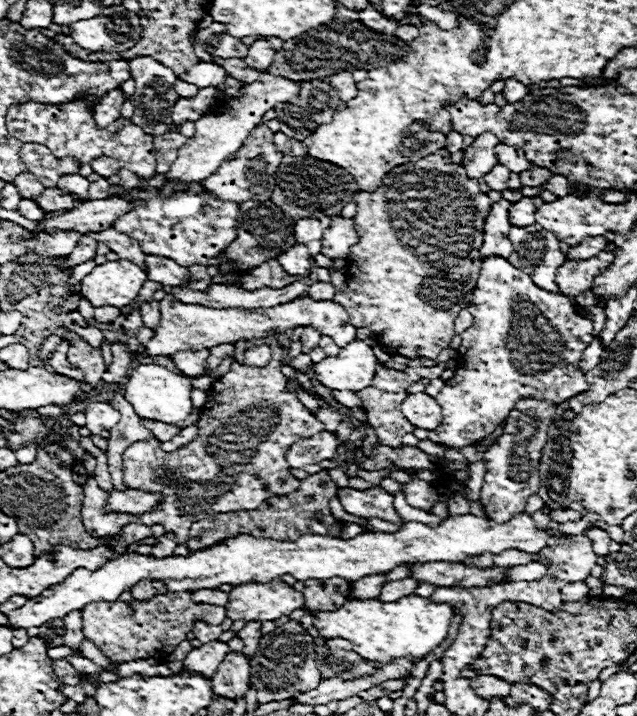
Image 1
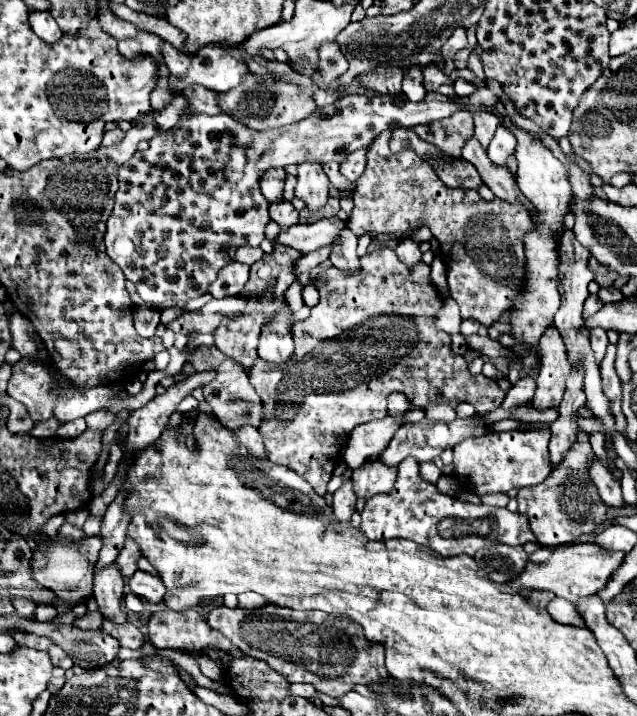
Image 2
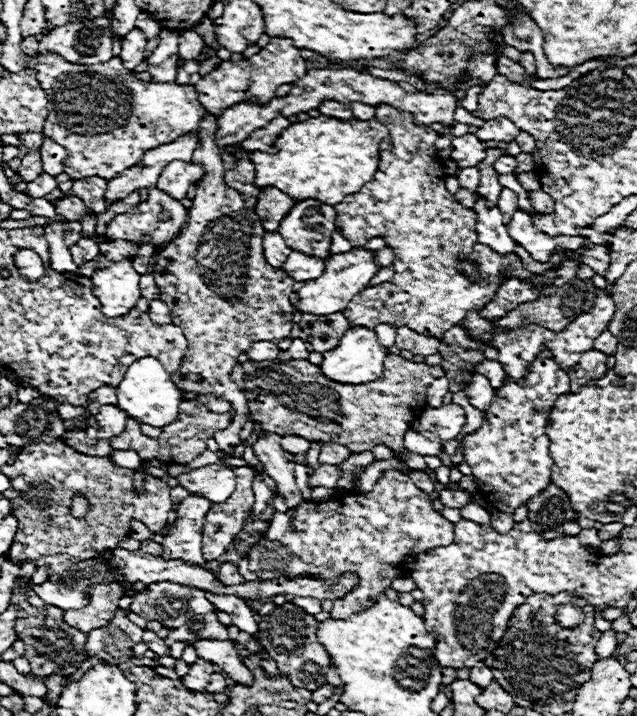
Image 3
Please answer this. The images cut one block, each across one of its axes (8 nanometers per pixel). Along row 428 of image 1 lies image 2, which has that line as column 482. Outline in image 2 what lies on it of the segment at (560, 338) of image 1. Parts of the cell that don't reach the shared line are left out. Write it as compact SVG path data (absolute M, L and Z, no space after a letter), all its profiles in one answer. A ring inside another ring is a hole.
M536 428L530 432L512 430L512 432L488 434L488 438L468 438L468 442L460 442L460 446L454 446L454 476L460 480L464 488L476 492L478 496L540 484L552 470L548 458L548 438L550 438L550 428Z

